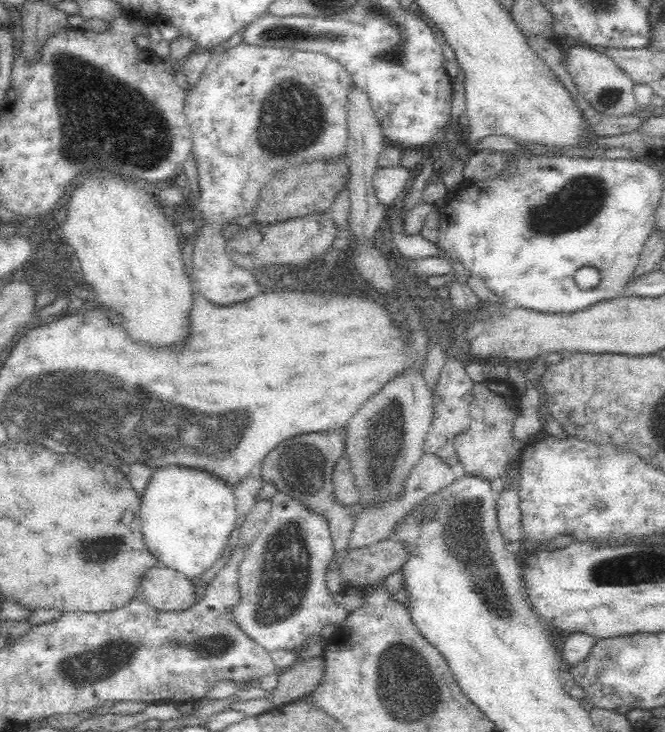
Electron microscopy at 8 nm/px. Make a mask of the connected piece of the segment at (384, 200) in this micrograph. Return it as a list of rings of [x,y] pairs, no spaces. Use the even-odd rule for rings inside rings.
[[[404,166],[378,167],[373,174],[375,195],[382,204],[398,203],[411,185],[414,170]]]

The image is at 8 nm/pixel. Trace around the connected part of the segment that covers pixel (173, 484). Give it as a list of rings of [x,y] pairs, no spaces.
[[[162,464],[153,468],[141,495],[141,529],[148,548],[162,567],[177,570],[188,578],[208,570],[222,554],[224,544],[236,524],[237,512],[232,486],[211,469],[182,464]]]

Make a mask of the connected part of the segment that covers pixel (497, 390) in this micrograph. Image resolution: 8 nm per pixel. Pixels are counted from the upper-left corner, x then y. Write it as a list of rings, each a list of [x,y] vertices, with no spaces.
[[[490,376],[475,384],[473,400],[468,408],[467,430],[454,438],[455,450],[468,475],[490,476],[493,480],[512,460],[521,458],[529,440],[516,437],[514,426],[520,404],[521,394],[510,382]]]

